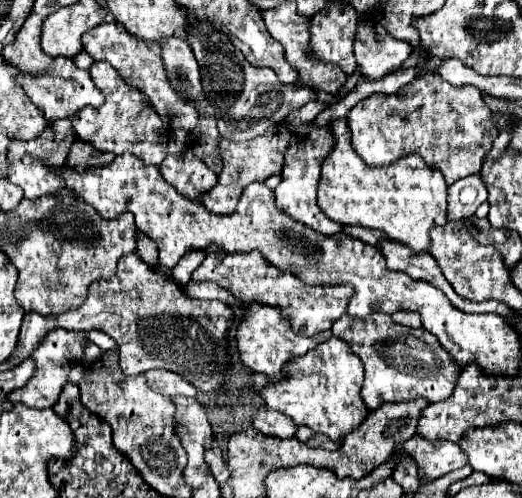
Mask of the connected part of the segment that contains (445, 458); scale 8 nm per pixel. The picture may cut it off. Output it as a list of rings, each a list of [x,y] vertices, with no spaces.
[[[414,435],[412,439],[404,441],[402,447],[418,463],[418,471],[424,481],[436,479],[466,465],[466,455],[462,455],[462,449],[456,447],[456,443],[430,443]]]

